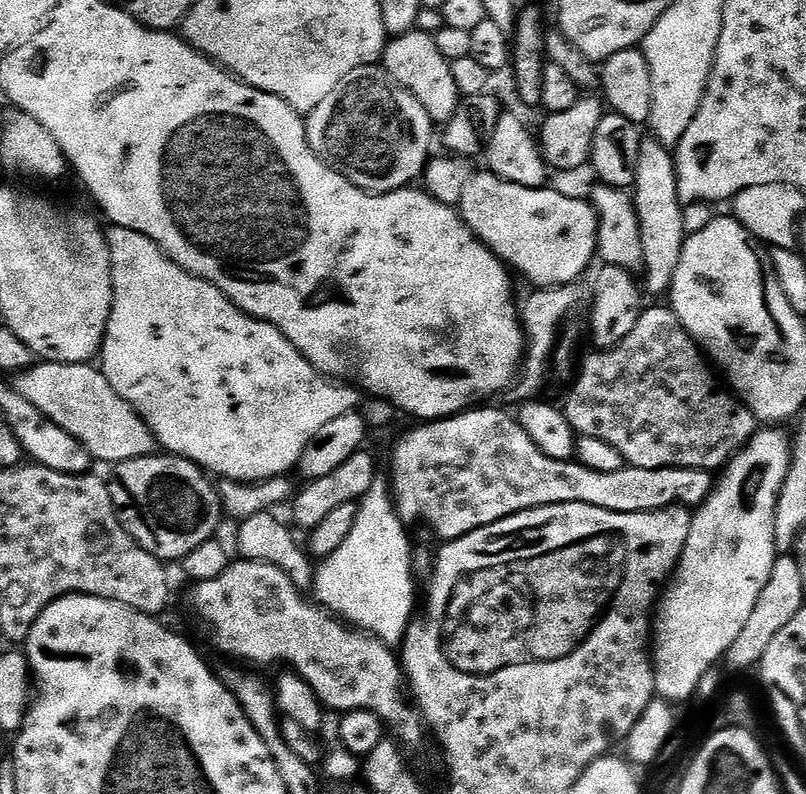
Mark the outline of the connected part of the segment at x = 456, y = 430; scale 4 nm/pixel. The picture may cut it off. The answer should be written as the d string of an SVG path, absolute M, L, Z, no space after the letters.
M477 406L475 408L469 408L466 412L459 412L457 416L448 416L445 420L417 423L415 425L417 428L410 429L408 437L397 446L396 453L392 456L390 487L392 490L392 499L396 505L396 512L400 515L405 525L413 526L412 524L425 524L425 526L437 536L437 541L447 542L462 538L482 526L490 526L494 522L502 522L502 518L510 518L519 512L525 512L531 508L550 506L551 504L582 502L586 506L598 506L602 510L614 510L615 512L661 512L664 508L674 508L677 506L695 510L699 508L704 500L707 499L708 495L712 493L714 487L713 473L702 468L633 468L631 466L625 466L613 472L598 472L596 470L590 470L586 465L573 462L572 460L555 460L546 454L542 454L542 450L538 450L534 438L530 438L530 434L526 434L526 430L522 430L519 419L517 419L513 413L511 416L510 413L503 412L500 408L488 407L492 406Z

